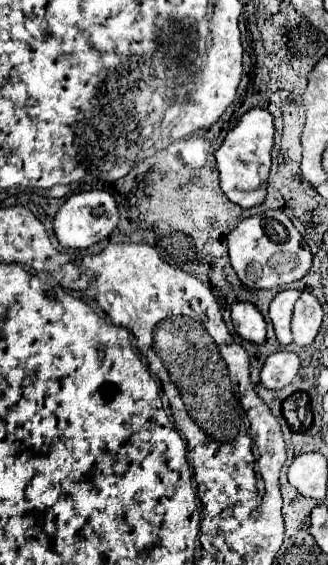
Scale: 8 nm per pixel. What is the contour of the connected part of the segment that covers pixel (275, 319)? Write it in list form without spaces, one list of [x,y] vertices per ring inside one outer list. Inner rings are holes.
[[[280,290],[274,300],[270,302],[270,320],[274,324],[274,332],[280,344],[290,344],[292,342],[292,332],[290,332],[290,320],[292,320],[292,308],[296,300],[300,298],[300,290]]]

